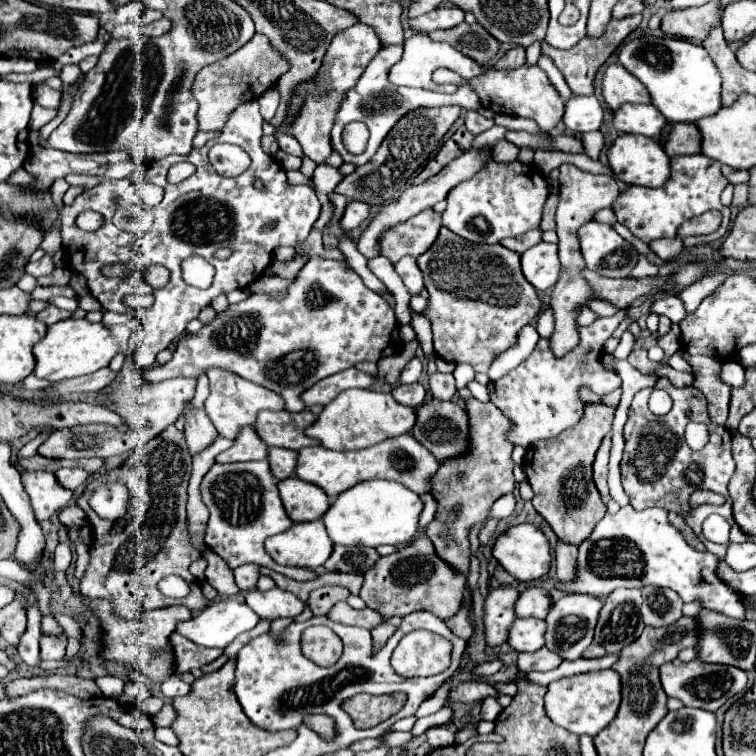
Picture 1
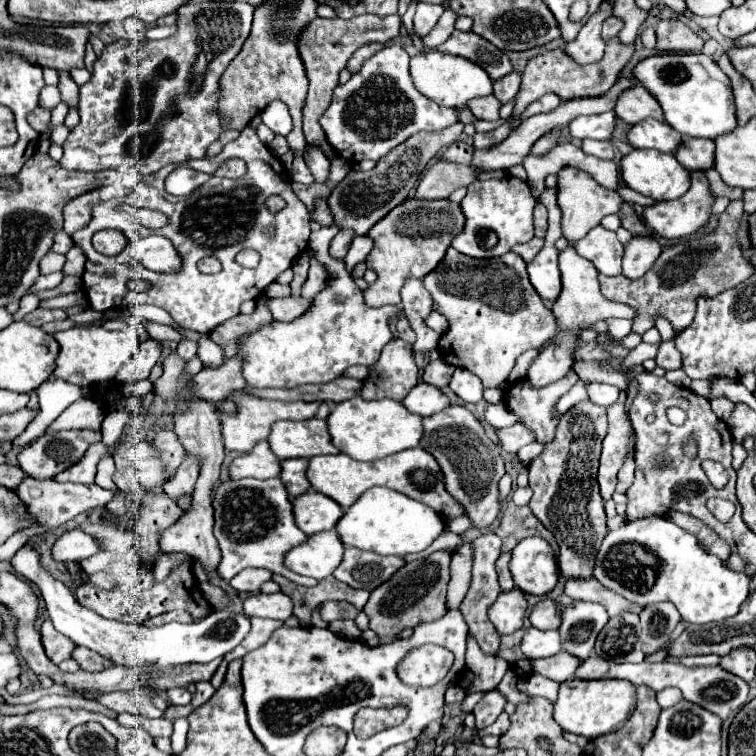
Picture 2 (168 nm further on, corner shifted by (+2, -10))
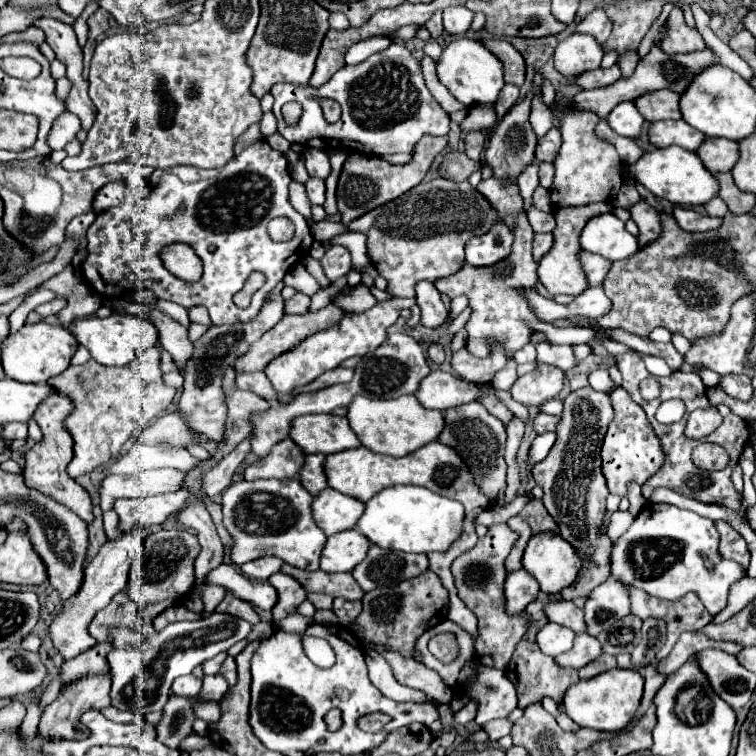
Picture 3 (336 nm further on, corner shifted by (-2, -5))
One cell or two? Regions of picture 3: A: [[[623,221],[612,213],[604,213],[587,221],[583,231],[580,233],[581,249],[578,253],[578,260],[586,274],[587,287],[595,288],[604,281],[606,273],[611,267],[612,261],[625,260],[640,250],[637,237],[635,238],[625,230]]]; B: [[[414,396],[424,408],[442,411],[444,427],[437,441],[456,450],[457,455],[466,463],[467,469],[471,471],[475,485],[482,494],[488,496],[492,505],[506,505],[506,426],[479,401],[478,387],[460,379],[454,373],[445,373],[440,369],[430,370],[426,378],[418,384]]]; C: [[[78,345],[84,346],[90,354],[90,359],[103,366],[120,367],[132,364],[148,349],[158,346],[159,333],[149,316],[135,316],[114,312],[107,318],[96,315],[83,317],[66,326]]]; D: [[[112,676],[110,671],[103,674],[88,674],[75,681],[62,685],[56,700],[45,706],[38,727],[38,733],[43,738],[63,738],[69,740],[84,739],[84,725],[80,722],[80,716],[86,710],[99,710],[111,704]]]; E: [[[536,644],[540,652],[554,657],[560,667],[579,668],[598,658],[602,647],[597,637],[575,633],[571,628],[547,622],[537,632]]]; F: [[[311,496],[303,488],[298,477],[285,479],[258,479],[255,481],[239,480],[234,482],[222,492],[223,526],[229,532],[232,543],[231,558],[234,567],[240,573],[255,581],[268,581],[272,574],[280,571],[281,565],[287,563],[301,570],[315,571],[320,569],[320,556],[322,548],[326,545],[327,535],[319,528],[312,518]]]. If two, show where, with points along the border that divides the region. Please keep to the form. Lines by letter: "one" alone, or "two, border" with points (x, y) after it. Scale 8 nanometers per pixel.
A: two, border (582, 251), (597, 253), (611, 261)
B: two, border (478, 399), (475, 398), (460, 405), (446, 407), (442, 411)
C: one
D: one
E: two, border (576, 633), (570, 648), (554, 657)
F: two, border (283, 562), (274, 555), (266, 555), (246, 561), (238, 567)

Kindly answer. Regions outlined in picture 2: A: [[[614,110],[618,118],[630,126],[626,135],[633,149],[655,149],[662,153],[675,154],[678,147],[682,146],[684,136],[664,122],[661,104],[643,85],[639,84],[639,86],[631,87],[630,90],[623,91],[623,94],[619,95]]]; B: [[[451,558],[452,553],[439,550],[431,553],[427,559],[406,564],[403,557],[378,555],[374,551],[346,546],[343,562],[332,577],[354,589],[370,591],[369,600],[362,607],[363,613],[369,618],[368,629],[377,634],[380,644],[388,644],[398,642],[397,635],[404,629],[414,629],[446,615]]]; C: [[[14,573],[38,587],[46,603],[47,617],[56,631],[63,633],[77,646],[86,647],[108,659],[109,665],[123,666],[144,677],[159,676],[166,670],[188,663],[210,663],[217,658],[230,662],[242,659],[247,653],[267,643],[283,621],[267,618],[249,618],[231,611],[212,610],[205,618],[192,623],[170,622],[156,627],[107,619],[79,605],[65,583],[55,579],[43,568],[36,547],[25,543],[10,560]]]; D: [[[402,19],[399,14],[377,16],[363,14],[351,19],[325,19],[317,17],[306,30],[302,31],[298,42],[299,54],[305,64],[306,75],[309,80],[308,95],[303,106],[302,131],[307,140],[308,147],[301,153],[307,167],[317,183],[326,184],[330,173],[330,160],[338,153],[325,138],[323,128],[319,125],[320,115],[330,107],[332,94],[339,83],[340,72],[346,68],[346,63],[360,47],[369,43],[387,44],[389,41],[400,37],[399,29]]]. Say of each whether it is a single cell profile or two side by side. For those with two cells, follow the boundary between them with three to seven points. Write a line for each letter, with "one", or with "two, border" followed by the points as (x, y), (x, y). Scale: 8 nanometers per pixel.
A: two, border (663, 121), (647, 117), (630, 126)
B: two, border (406, 564), (388, 579), (370, 592)
C: two, border (250, 618), (250, 628), (246, 635), (223, 658)
D: two, border (308, 146), (316, 146), (330, 159)

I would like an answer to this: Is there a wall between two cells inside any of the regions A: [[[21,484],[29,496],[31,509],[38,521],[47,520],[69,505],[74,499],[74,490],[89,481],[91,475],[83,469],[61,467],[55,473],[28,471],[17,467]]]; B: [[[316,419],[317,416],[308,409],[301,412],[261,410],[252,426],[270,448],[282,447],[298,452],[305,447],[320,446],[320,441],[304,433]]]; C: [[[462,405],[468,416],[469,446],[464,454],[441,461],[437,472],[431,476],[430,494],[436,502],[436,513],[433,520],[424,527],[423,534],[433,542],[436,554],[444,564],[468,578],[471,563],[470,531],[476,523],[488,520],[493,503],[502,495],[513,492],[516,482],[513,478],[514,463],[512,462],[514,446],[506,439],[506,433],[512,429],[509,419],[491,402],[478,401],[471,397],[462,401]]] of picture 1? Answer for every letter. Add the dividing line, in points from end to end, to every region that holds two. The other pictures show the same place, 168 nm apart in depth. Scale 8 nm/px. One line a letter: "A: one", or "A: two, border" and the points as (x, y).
A: two, border (54, 473), (54, 477), (62, 486), (73, 490)
B: one
C: one

